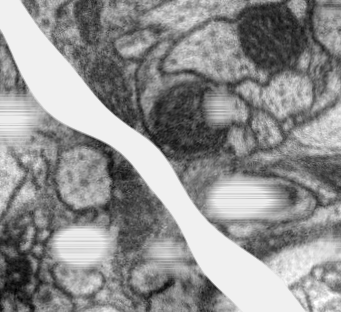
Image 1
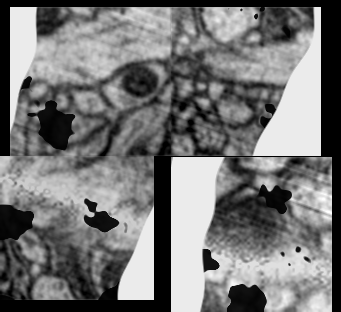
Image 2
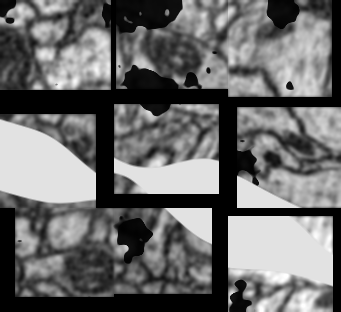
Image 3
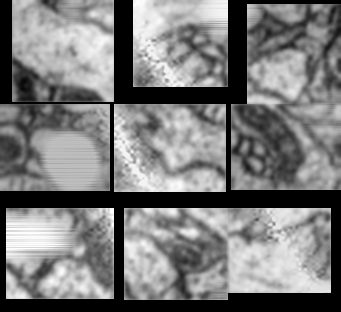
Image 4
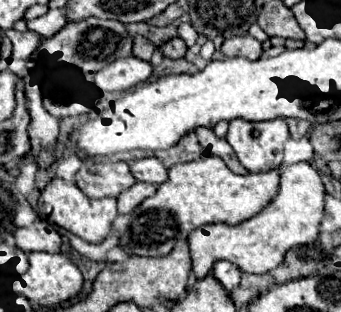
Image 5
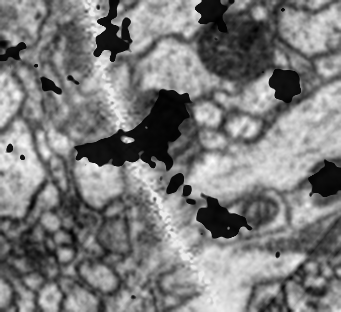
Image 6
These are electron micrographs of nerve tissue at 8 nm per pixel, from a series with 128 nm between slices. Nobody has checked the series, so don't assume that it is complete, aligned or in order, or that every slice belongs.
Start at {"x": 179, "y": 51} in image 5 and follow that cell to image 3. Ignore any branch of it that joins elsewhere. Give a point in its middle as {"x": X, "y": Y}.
{"x": 135, "y": 273}

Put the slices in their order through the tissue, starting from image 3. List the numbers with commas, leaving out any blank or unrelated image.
3, 5, 4, 2, 6, 1

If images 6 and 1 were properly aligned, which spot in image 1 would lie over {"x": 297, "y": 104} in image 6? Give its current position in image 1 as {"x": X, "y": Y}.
{"x": 307, "y": 111}

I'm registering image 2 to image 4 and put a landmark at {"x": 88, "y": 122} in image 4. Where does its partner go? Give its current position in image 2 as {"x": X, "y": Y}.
{"x": 266, "y": 99}

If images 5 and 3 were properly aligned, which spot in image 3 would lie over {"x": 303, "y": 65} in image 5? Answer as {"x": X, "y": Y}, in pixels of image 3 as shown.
{"x": 308, "y": 221}

